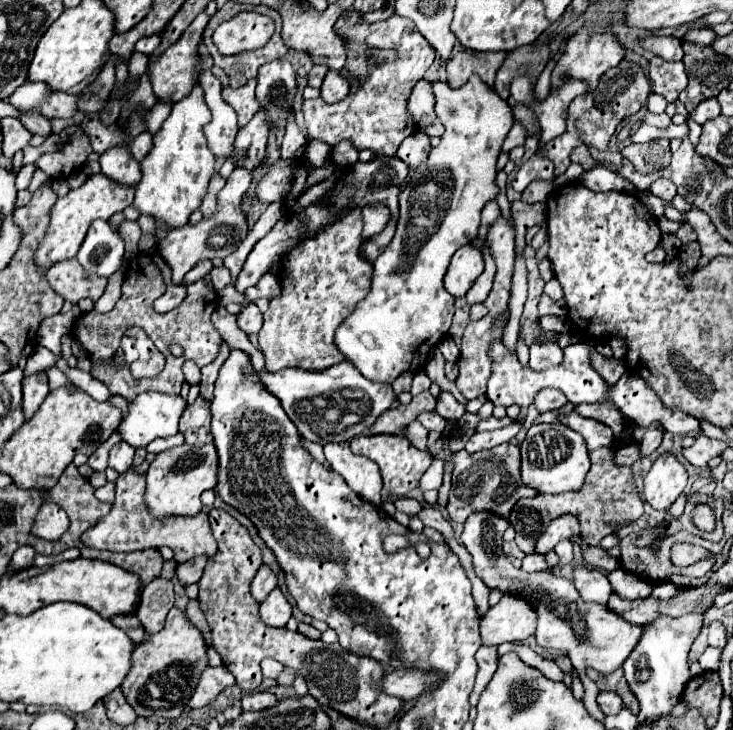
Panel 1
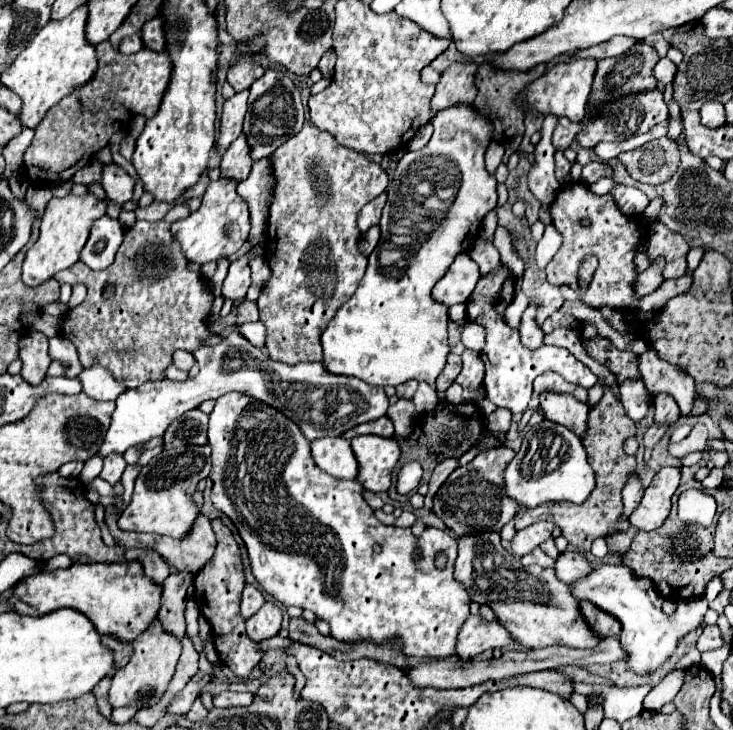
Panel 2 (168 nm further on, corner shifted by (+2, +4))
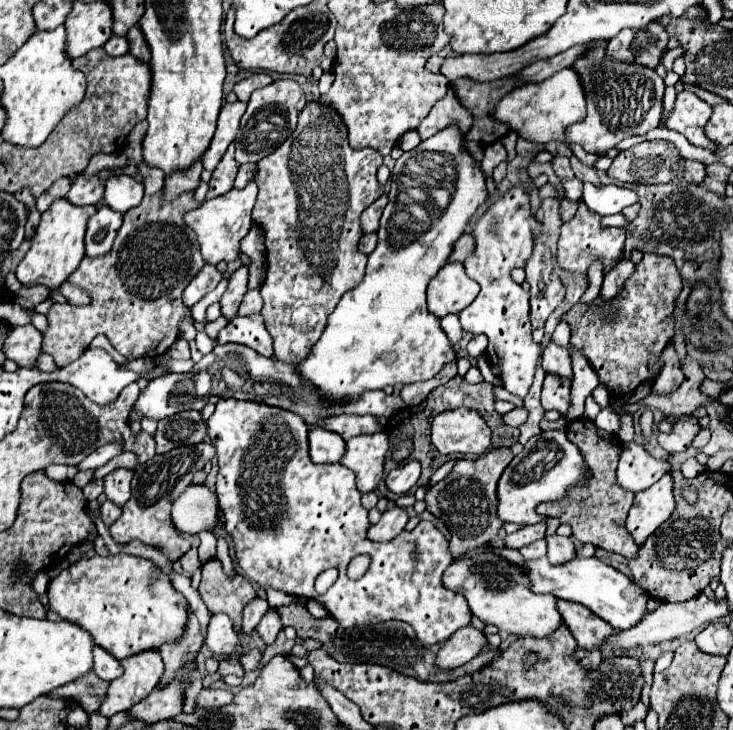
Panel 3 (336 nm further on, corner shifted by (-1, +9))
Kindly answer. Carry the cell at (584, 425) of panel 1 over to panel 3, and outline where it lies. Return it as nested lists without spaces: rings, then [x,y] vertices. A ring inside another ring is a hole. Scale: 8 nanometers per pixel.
[[[553,373],[545,375],[545,383],[543,383],[543,391],[541,391],[541,405],[543,409],[557,409],[565,415],[567,407],[569,407],[569,393],[571,393],[571,381],[567,381],[567,377],[559,377]]]

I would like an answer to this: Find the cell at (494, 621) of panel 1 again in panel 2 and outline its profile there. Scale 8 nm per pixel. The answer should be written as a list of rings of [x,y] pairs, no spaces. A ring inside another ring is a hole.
[[[474,614],[460,628],[456,652],[460,658],[470,660],[484,650],[502,648],[508,646],[510,642],[512,642],[512,634],[508,634],[508,630],[504,630],[504,626],[496,622],[496,618],[488,622],[480,614]]]

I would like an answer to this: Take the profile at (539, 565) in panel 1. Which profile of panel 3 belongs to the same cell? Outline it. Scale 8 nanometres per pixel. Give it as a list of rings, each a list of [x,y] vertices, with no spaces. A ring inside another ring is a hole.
[[[539,539],[539,541],[535,541],[535,543],[527,545],[527,547],[523,547],[521,553],[523,553],[523,557],[527,557],[527,559],[539,559],[539,557],[545,555],[545,547],[547,547],[545,539]]]

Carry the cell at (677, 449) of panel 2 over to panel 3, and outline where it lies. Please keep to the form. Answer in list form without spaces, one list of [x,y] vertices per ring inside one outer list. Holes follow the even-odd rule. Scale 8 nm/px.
[[[685,417],[683,421],[679,419],[679,421],[675,421],[673,423],[673,429],[671,429],[671,433],[659,433],[657,435],[657,441],[659,441],[659,445],[667,451],[667,453],[681,453],[681,451],[685,451],[689,445],[691,445],[691,441],[693,441],[693,437],[699,433],[699,423],[697,423],[697,419],[695,417]]]

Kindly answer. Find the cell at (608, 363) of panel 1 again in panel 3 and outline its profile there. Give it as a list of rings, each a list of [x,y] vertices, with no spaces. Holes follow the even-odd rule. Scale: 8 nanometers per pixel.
[[[589,419],[571,421],[567,427],[567,437],[571,443],[575,443],[579,447],[579,451],[583,453],[583,459],[589,459],[589,461],[593,459],[589,463],[589,479],[583,485],[569,489],[567,499],[555,501],[555,503],[541,503],[537,507],[537,513],[559,517],[561,523],[571,525],[573,537],[581,543],[591,543],[599,549],[619,553],[627,559],[635,557],[637,545],[635,545],[635,541],[631,541],[631,537],[625,529],[625,519],[627,519],[627,513],[633,503],[633,493],[623,489],[615,479],[615,469],[617,469],[617,461],[619,461],[619,453],[621,453],[619,437],[599,429]]]

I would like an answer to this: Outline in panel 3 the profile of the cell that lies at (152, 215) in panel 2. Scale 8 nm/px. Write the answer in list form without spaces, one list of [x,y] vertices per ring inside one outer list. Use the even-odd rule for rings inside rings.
[[[195,161],[191,169],[185,169],[183,173],[171,173],[171,177],[165,177],[165,199],[173,201],[185,191],[195,191],[199,185],[199,175],[203,171],[201,161]]]

